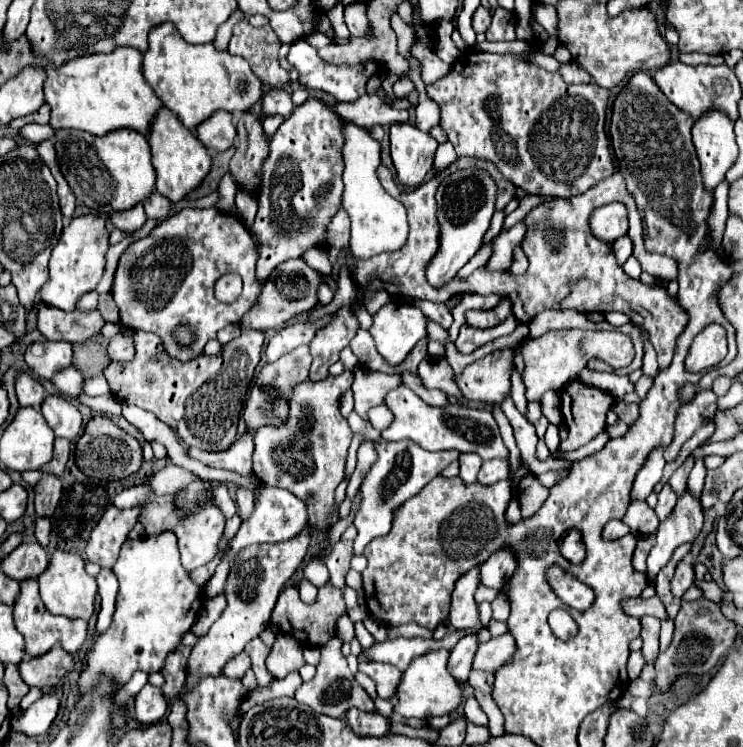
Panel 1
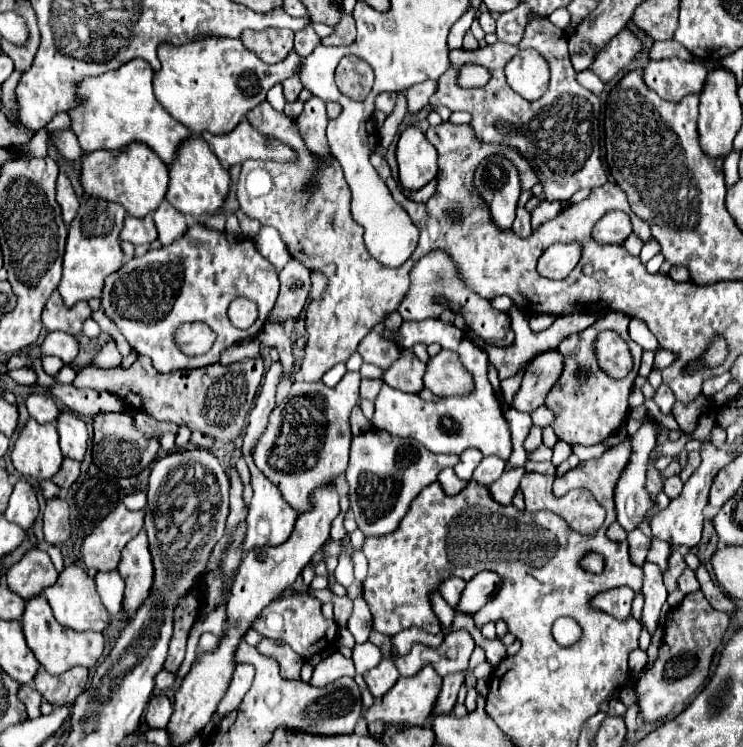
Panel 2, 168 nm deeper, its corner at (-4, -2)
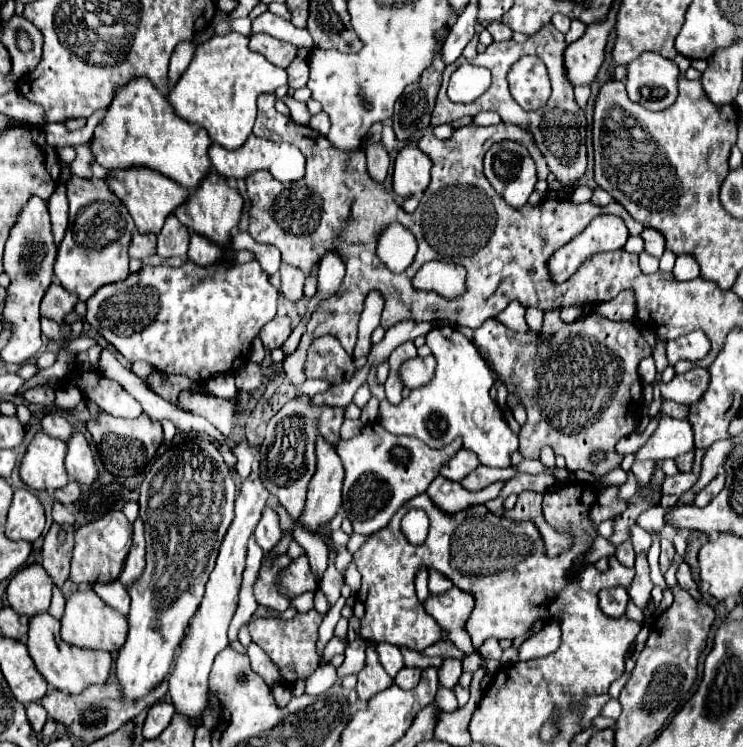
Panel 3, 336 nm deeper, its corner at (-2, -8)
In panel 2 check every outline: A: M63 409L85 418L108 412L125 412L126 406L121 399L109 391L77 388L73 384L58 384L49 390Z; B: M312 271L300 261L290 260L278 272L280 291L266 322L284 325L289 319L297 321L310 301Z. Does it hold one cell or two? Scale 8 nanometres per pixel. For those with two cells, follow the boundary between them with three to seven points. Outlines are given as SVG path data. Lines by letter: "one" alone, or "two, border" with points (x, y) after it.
A: one
B: one

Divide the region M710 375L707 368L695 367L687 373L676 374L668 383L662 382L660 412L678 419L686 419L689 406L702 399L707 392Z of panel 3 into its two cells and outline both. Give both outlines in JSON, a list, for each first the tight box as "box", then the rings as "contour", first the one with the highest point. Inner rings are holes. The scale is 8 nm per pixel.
[{"box":[660,367,709,406],"contour":[[[695,367],[687,373],[676,374],[668,383],[662,382],[660,391],[662,399],[690,406],[702,399],[709,383],[707,368]]]},{"box":[660,399,689,419],"contour":[[[662,399],[660,412],[678,419],[686,419],[689,406],[687,404],[676,403],[675,401]]]}]

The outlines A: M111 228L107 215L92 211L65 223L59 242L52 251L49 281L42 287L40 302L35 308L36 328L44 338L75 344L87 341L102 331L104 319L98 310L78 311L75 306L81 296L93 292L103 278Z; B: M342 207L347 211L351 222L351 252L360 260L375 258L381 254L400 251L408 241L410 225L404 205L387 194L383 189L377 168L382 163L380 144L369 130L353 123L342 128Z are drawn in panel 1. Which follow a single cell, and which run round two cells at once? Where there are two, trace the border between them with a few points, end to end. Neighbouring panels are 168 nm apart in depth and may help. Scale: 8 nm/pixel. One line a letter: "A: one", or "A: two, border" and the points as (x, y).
A: two, border (40, 302), (46, 302), (60, 310), (75, 310)
B: one

